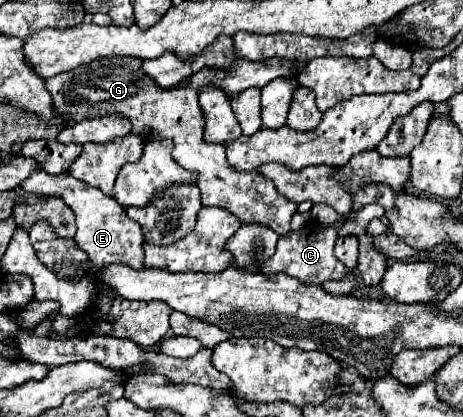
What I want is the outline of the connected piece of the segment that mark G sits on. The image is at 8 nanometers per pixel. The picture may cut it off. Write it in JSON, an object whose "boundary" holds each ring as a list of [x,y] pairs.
{"boundary":[[[104,58],[102,62],[90,62],[78,66],[66,74],[56,74],[46,80],[46,88],[54,98],[54,108],[66,118],[80,122],[88,118],[100,118],[108,114],[122,114],[132,122],[132,132],[144,140],[172,138],[174,160],[186,170],[198,172],[198,186],[202,188],[202,204],[230,210],[240,218],[242,224],[258,222],[272,228],[276,234],[290,232],[290,218],[296,212],[296,204],[278,196],[274,182],[254,174],[238,174],[230,170],[222,146],[204,142],[204,112],[198,104],[198,94],[186,90],[166,90],[154,80],[146,78],[140,70],[140,58]]]}

